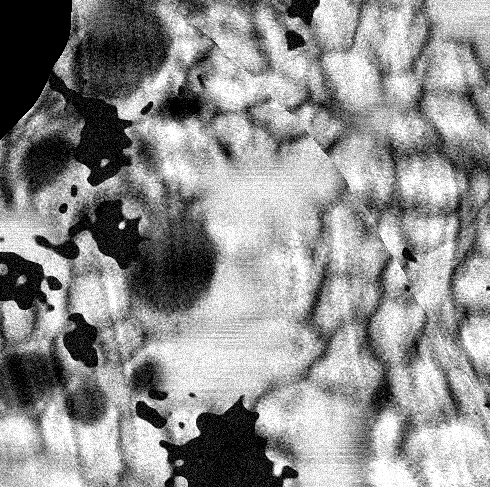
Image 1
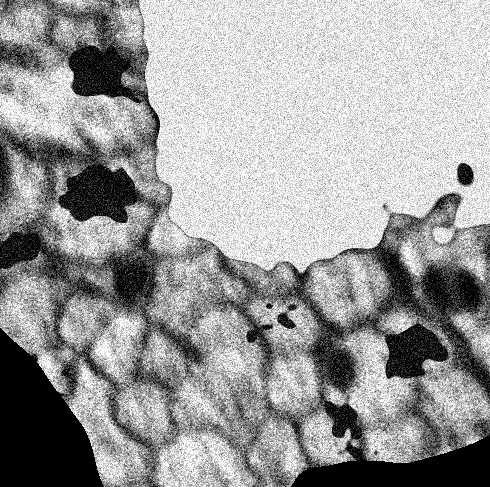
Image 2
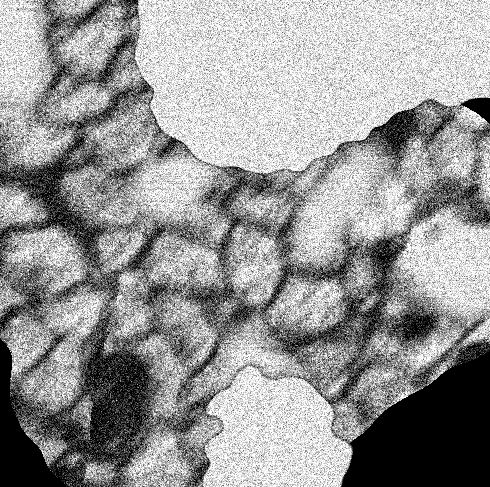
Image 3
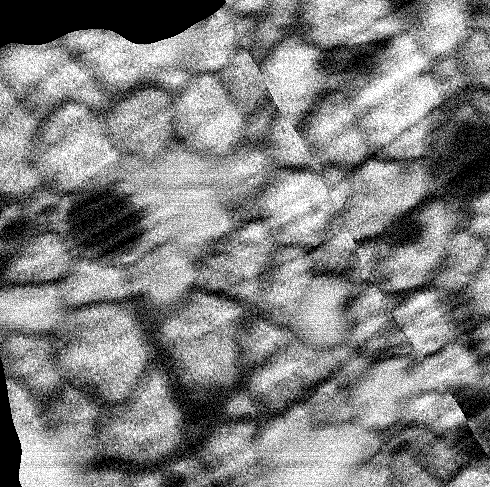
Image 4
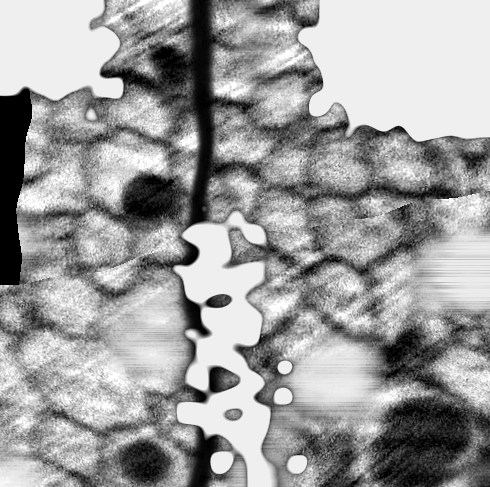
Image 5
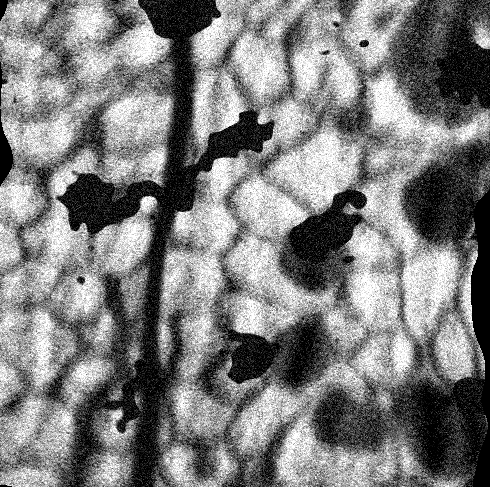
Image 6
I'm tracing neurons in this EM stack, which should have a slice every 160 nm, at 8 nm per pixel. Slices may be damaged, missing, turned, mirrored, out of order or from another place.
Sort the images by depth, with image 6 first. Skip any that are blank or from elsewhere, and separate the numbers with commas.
6, 1, 5, 2, 4, 3

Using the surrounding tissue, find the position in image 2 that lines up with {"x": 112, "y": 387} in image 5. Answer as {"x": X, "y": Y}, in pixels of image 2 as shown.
{"x": 200, "y": 456}

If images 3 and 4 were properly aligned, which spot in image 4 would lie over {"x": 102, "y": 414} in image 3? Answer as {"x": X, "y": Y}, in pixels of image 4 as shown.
{"x": 87, "y": 224}

